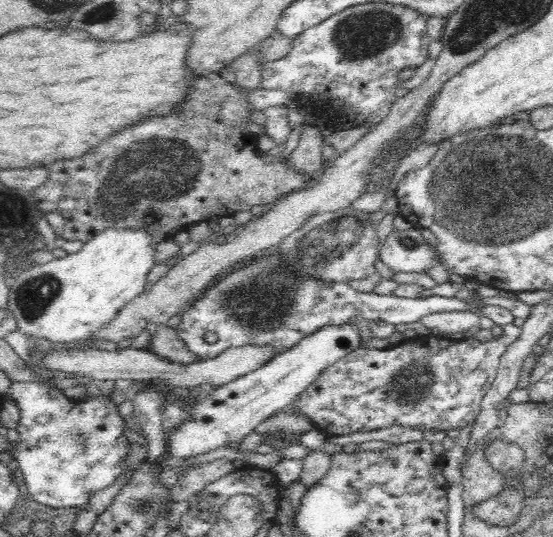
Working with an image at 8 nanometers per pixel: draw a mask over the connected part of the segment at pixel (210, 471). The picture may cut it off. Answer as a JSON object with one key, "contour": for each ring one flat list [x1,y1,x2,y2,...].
{"contour":[[216,460,208,464,192,467,170,490,172,502,190,501,200,493,208,484,216,482,219,478,235,472,233,462]]}

